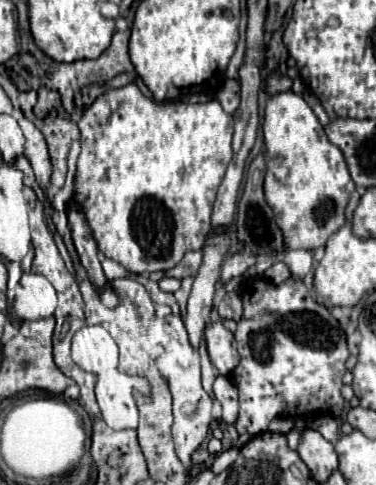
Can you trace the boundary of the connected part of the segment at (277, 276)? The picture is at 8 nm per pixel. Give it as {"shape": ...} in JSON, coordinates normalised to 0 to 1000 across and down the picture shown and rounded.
{"shape":[[[742,538],[742,542],[721,546],[721,551],[705,559],[705,571],[710,571],[715,579],[726,579],[726,584],[753,584],[758,575],[774,571],[774,559],[769,559],[769,551],[763,551],[753,538]]]}

